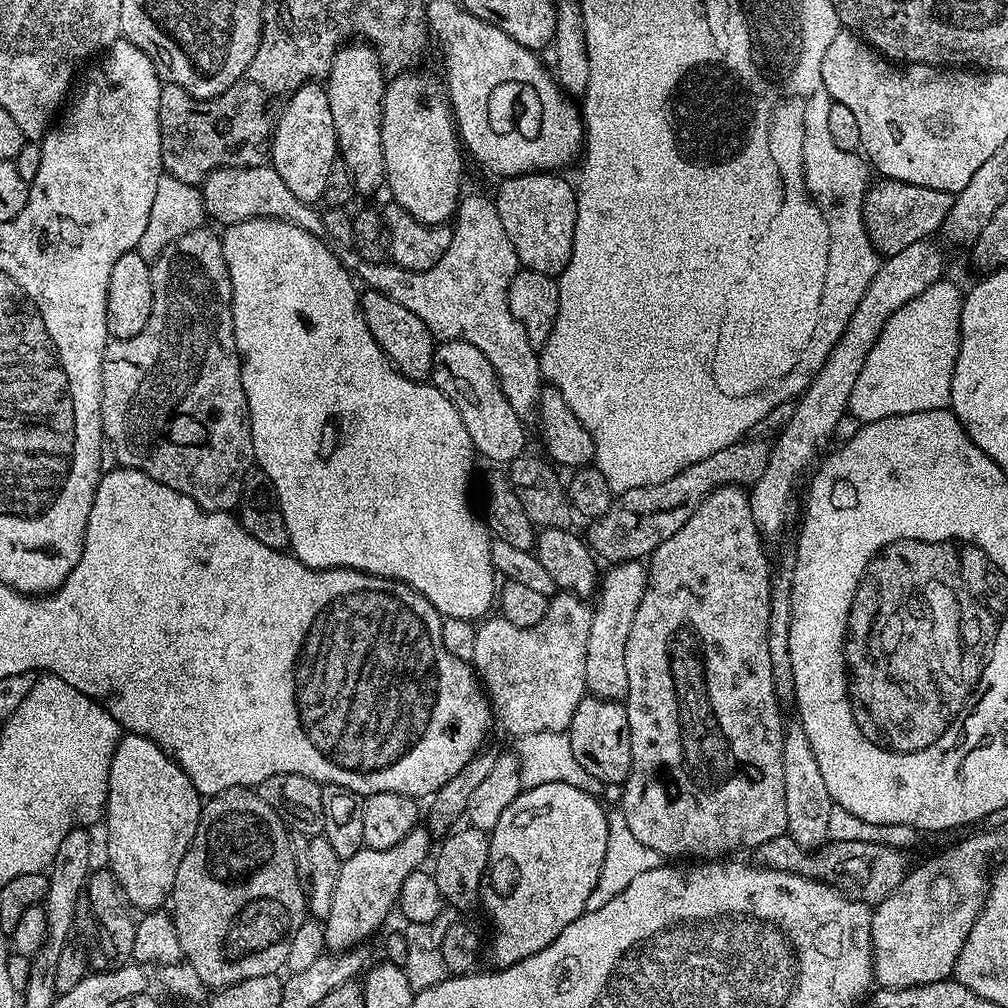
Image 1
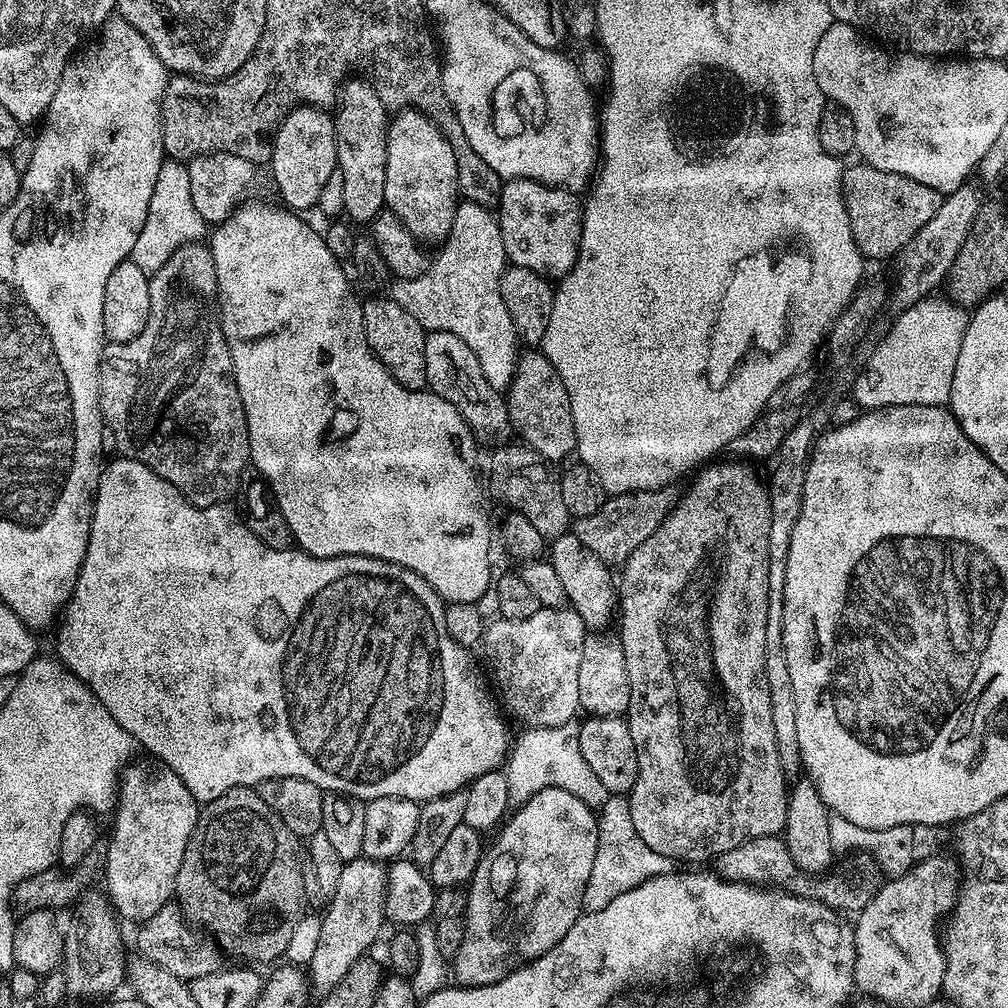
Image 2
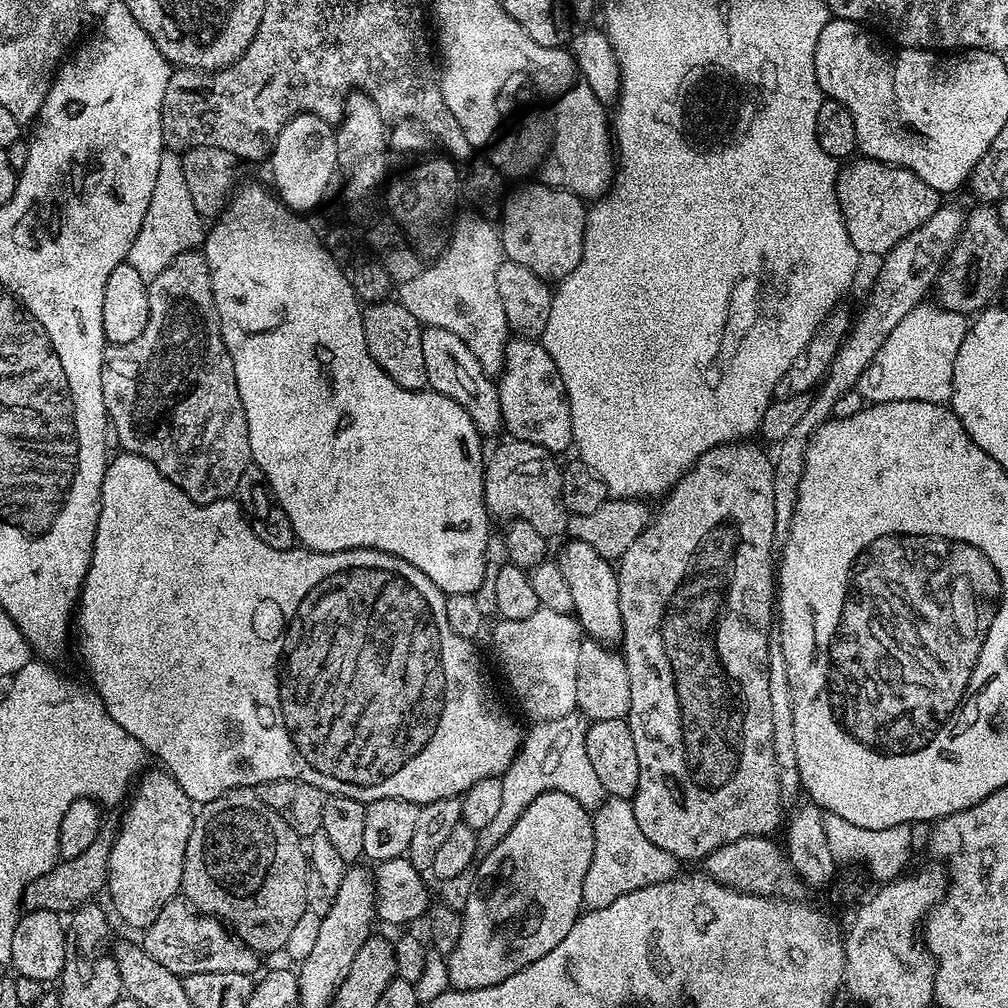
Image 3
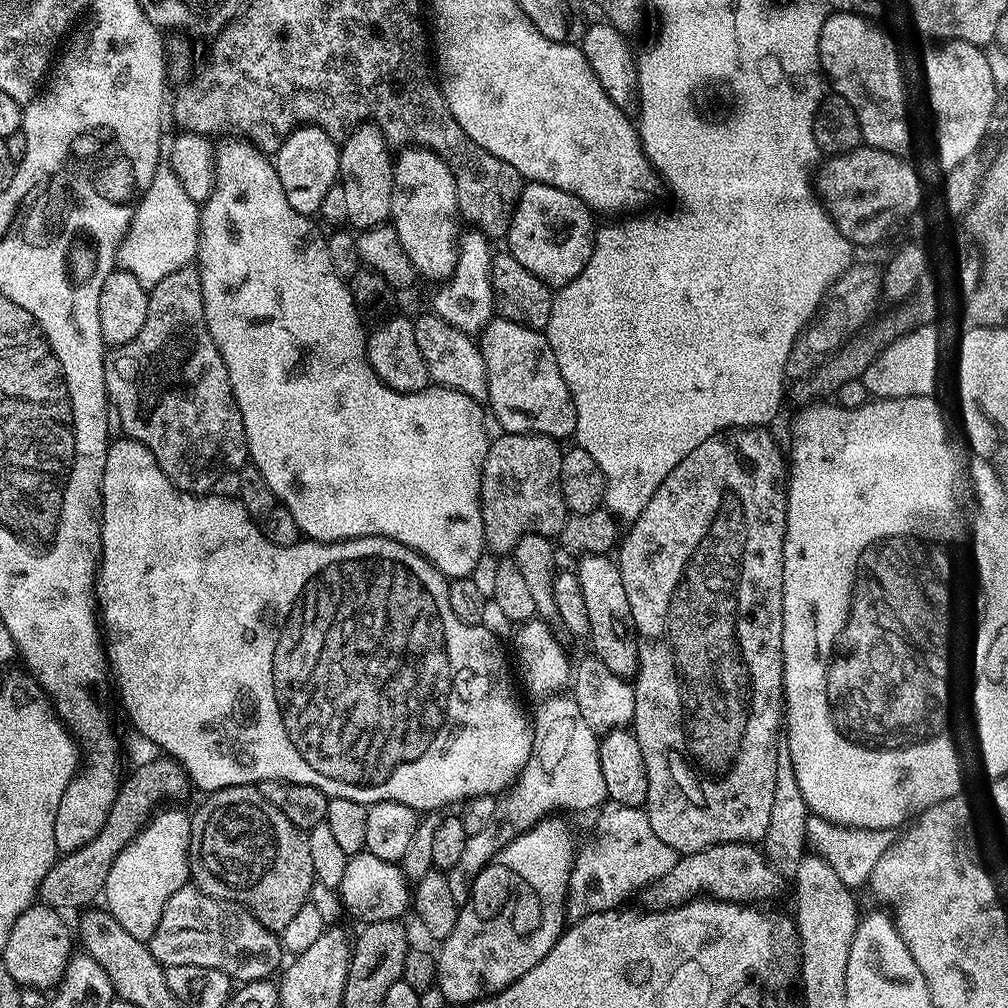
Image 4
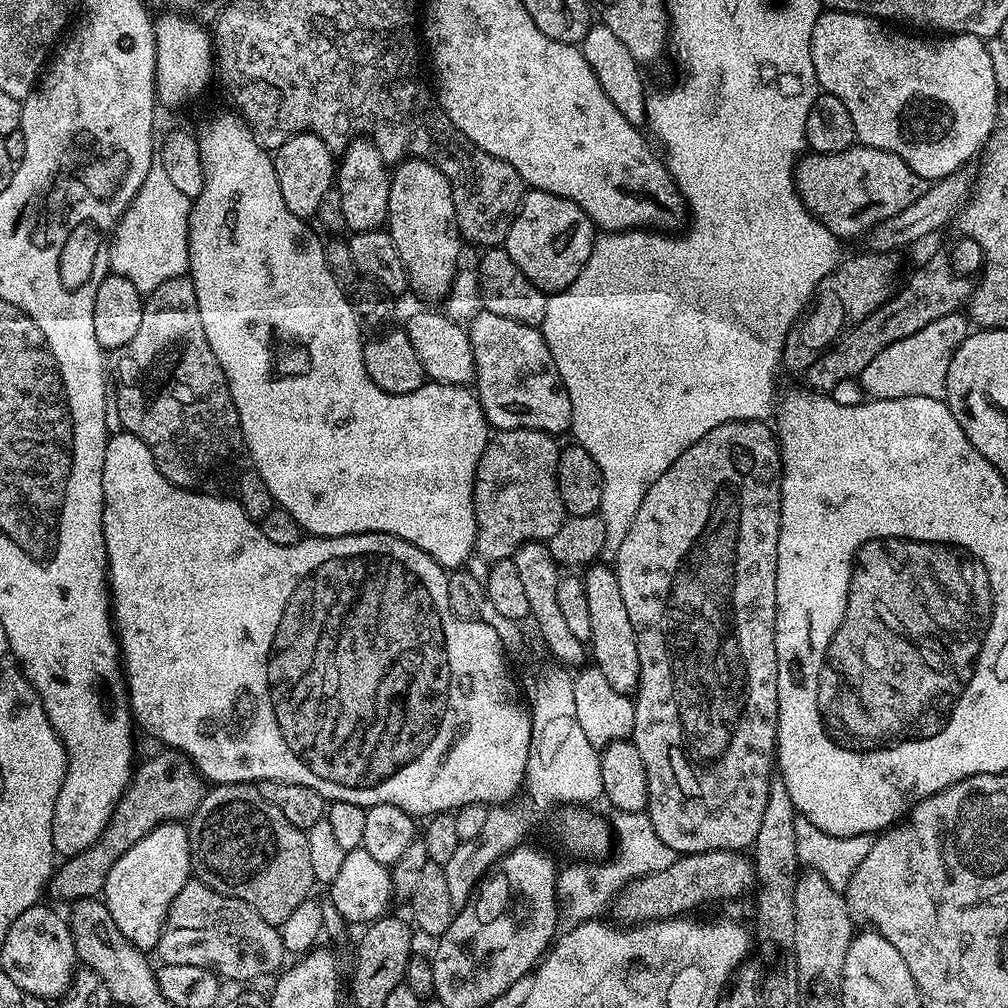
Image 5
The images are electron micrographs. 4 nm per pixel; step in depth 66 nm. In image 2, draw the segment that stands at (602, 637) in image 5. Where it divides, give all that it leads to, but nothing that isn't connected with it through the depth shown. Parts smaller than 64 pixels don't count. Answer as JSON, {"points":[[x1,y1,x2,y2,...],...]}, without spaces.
{"points":[[575,534,555,537,547,549,546,559,558,573,558,578,562,581,562,590,566,590,566,601,582,618,585,629,605,629,612,610,614,614,618,606,618,588,614,580,612,584,613,569,604,564,602,558,594,554,594,550,582,546]]}

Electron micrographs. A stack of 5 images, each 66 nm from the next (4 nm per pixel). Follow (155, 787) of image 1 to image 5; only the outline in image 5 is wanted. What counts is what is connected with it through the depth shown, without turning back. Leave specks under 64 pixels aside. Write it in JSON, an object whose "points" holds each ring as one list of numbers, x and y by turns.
{"points":[[169,822,150,830,146,838,130,846,130,850,126,850,126,854,122,854,118,862,114,862,104,883,102,899,104,905,110,910,110,918,114,918,114,926,122,930,122,934,135,948,152,950,160,941,164,925,168,923,170,906,174,898,178,898,182,886,186,886,186,882,193,875,192,856,194,860,194,845,190,839,189,829,183,823]]}

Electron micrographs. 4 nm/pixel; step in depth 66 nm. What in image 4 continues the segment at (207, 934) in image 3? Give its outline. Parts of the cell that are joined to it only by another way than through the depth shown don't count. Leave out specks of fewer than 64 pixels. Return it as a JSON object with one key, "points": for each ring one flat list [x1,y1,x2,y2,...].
{"points":[[185,886,170,894,158,930,154,930,147,946,165,968,206,966,222,970,236,982,269,979,282,957,277,933,263,928,247,908,233,904,231,900,207,896,195,886]]}

